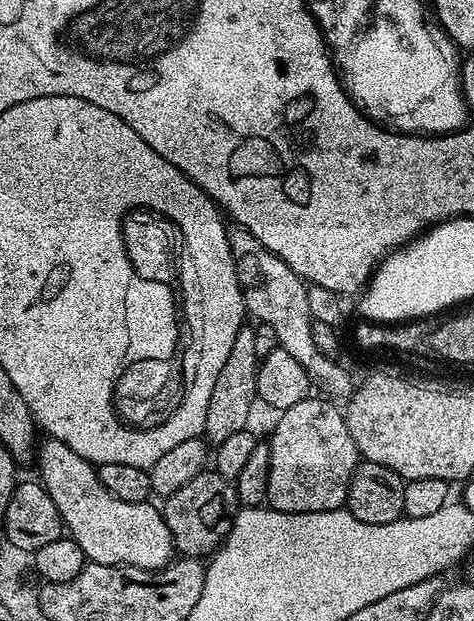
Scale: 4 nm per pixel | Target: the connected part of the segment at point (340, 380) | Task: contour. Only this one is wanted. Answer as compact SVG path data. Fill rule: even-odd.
M241 227L229 230L232 259L236 267L236 275L240 283L242 298L246 304L247 314L255 317L255 322L268 324L276 331L277 348L293 355L304 371L308 371L311 386L323 389L323 394L331 398L345 398L351 392L350 373L333 357L324 355L316 343L312 343L312 327L315 320L310 315L308 307L308 285L292 271L286 263L268 247L264 247L252 234ZM326 392L326 393L325 393ZM331 393L331 394L330 394Z

